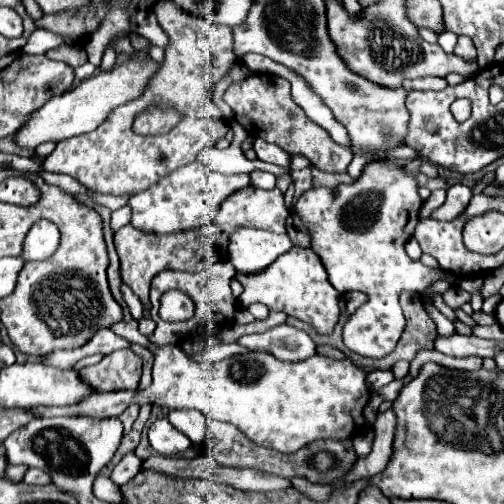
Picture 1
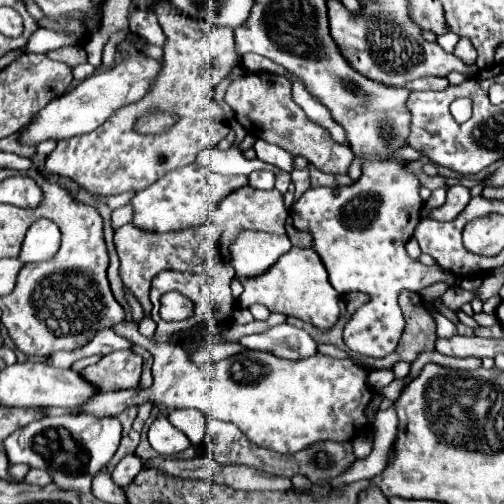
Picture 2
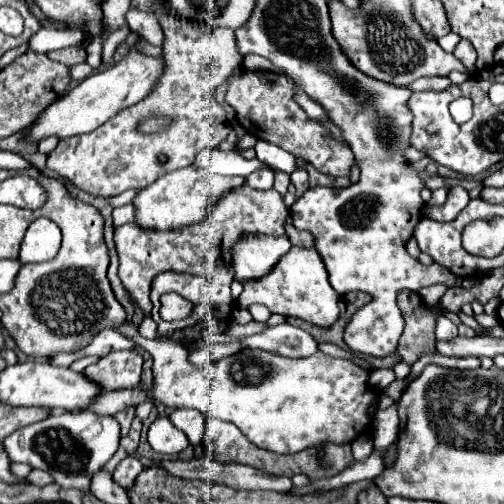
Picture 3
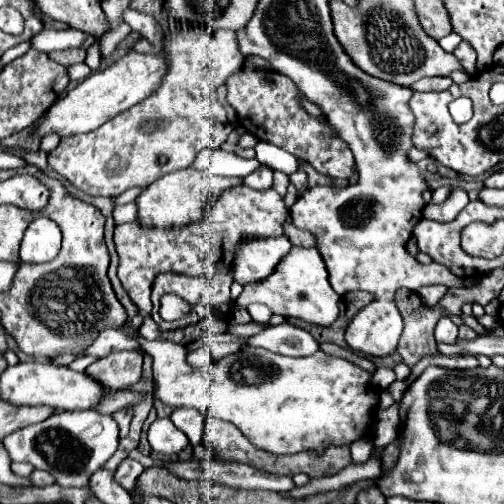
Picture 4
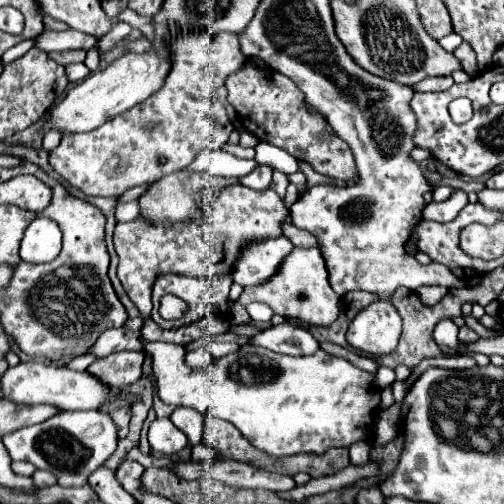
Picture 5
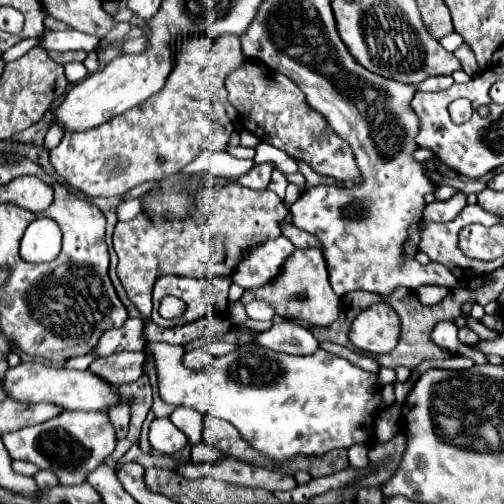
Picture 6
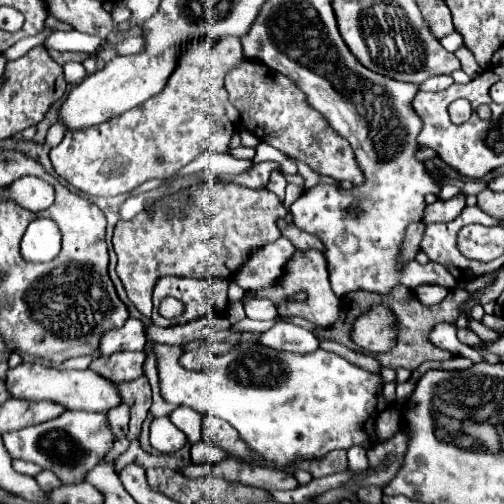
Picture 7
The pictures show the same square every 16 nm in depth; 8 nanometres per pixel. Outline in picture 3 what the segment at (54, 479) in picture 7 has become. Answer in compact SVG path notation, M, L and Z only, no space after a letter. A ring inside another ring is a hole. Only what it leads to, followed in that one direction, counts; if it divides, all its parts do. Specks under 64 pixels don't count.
M32 470L30 476L28 476L28 480L34 486L48 486L48 484L54 482L54 478L48 472L44 472L44 470Z

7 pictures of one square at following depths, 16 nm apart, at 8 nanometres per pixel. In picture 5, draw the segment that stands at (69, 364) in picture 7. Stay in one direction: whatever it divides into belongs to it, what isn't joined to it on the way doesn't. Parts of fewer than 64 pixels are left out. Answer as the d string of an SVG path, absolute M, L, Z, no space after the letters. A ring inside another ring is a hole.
M86 354L86 355L75 357L66 366L76 371L85 371L88 368L88 366L92 362L94 362L94 360L95 357L92 357L90 354Z

